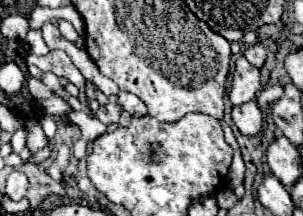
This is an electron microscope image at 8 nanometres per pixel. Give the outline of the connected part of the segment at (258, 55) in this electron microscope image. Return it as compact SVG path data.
M257 41L253 47L249 47L249 49L245 49L243 51L243 55L249 59L249 63L251 65L255 65L255 67L263 67L263 61L265 61L265 57L267 57L267 51L265 51L265 47Z

